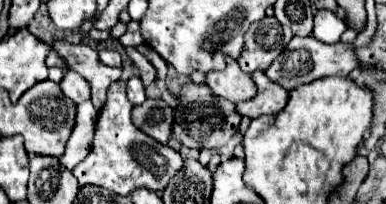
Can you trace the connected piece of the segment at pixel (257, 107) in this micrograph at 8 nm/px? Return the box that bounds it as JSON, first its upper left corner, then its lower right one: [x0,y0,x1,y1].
[236,71,288,119]

